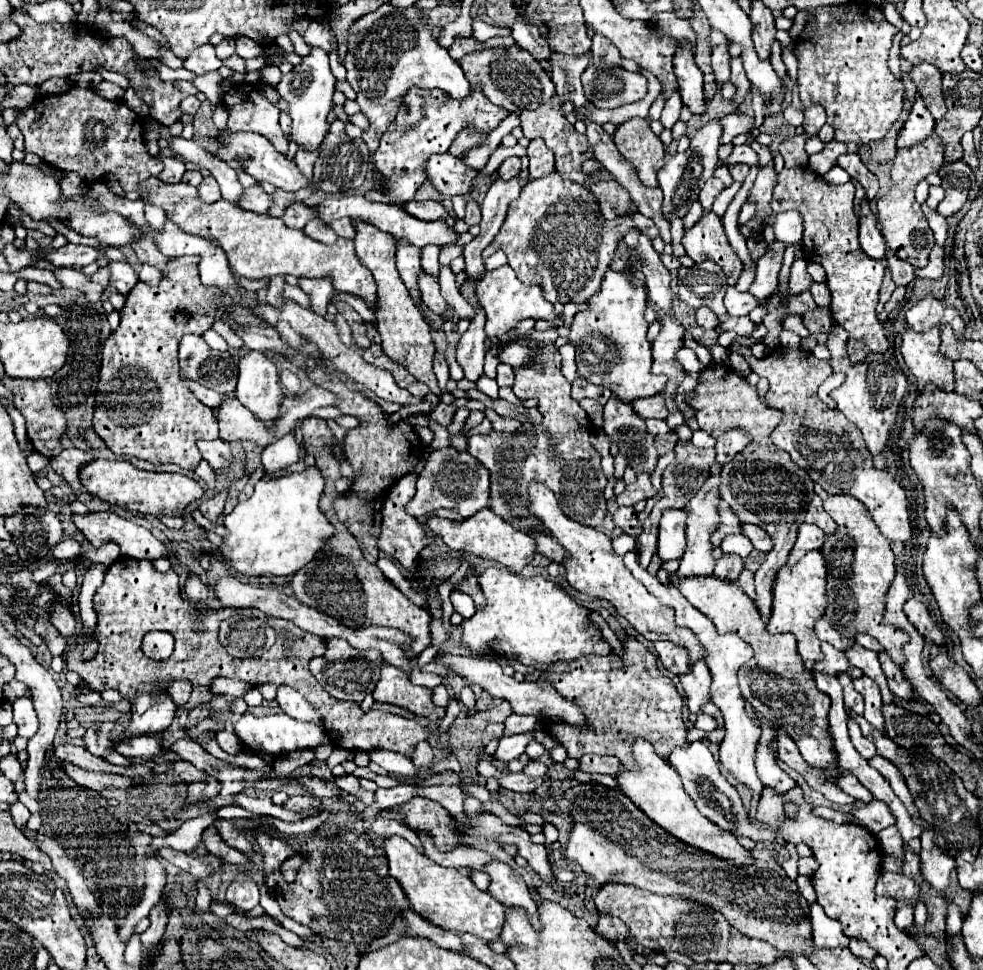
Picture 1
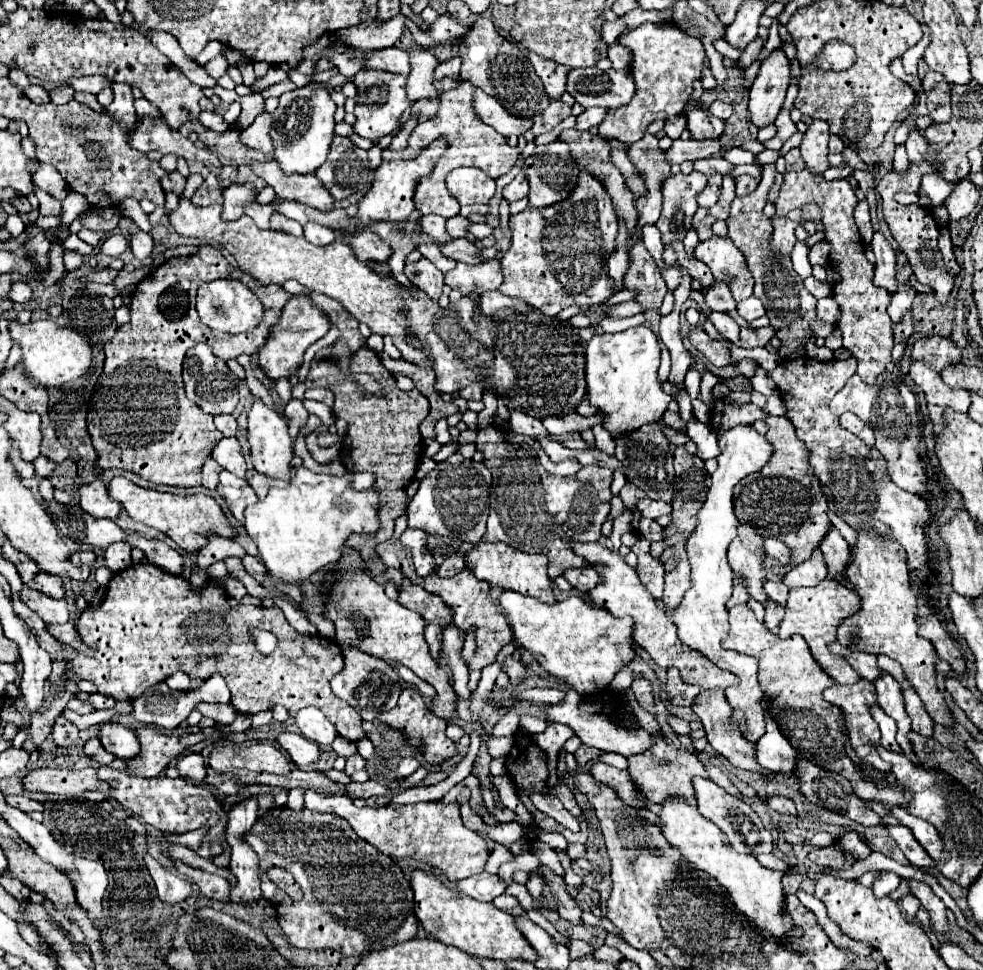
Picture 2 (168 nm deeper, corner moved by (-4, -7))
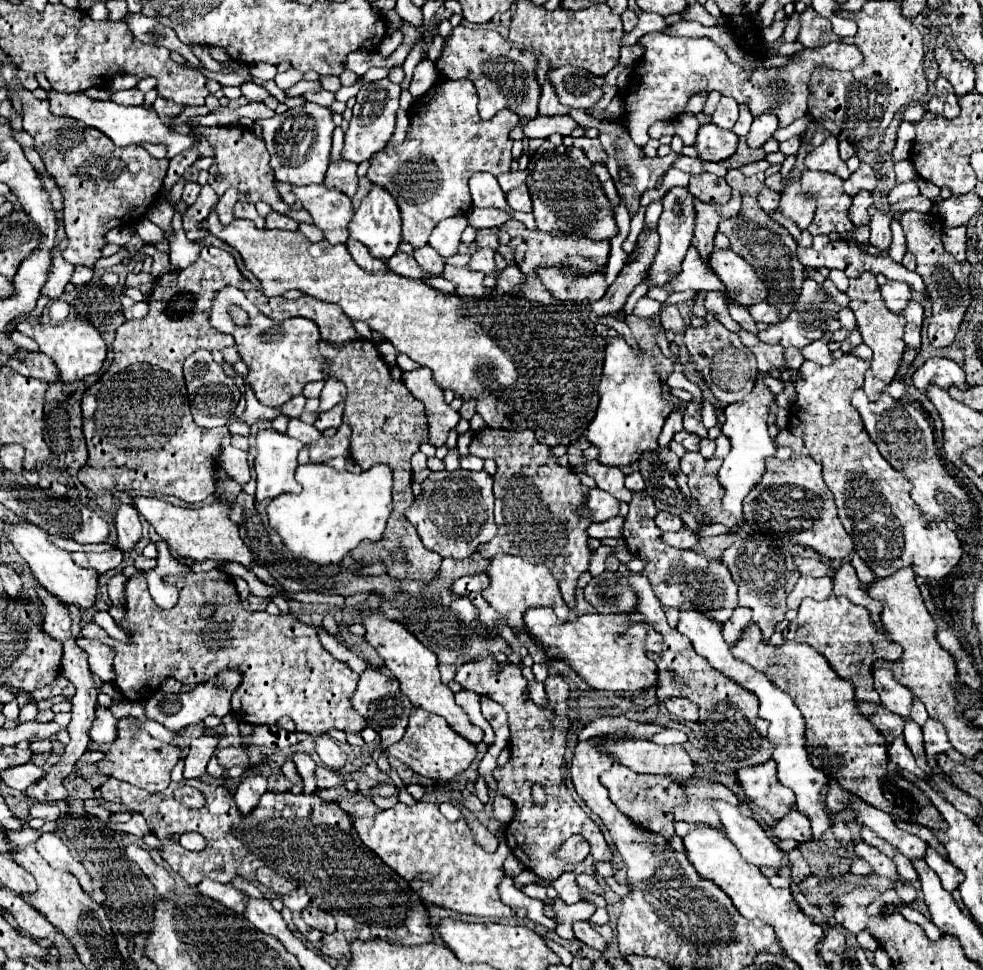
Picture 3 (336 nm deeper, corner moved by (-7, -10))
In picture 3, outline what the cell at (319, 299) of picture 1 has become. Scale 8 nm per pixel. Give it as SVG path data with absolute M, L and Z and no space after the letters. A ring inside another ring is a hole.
M230 286L230 288L222 288L216 292L216 296L212 300L212 308L208 312L208 320L214 330L228 332L234 336L236 350L240 352L242 360L248 364L248 382L250 382L256 398L264 406L280 408L292 396L300 394L304 384L314 382L314 380L326 380L326 376L328 376L328 364L324 362L322 354L318 352L320 332L318 332L316 324L308 318L294 316L294 318L282 320L282 322L278 322L278 330L276 330L274 320L260 314L258 308L244 296L242 290ZM230 304L238 304L240 308L244 308L248 312L248 316L250 316L248 326L240 328L230 320L228 312L226 312L226 308Z

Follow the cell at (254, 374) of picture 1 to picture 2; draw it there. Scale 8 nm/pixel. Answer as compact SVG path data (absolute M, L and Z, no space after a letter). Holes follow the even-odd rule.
M255 399L253 405L249 407L249 431L247 431L247 441L249 441L249 451L251 451L251 463L257 469L257 473L267 475L271 479L283 479L289 481L289 469L291 469L291 459L293 459L293 439L287 433L287 423L283 421L281 415L277 415L271 407L267 407L261 399Z

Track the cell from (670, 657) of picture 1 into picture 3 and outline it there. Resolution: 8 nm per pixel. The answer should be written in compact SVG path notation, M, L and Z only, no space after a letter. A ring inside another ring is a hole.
M668 698L664 700L664 704L668 712L674 714L678 720L690 720L690 722L698 720L698 706L686 698Z

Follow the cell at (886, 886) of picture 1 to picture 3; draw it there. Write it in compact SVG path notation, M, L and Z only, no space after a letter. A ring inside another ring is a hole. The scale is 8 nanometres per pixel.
M858 842L854 846L854 854L862 860L866 860L870 866L872 866L872 872L868 874L868 878L874 878L874 876L884 876L888 880L892 880L894 884L898 882L898 872L896 872L896 866L894 862L882 854L878 848L866 844L866 842Z

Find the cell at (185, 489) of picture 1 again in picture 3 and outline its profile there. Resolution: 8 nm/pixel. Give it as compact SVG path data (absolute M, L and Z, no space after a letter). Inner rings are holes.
M228 480L224 486L226 500L214 502L210 506L180 508L170 502L164 502L158 498L144 498L144 496L134 498L134 506L136 506L140 518L154 526L154 530L160 534L162 540L166 540L170 544L170 548L174 550L174 554L178 558L192 560L192 562L196 562L196 560L226 560L226 562L240 562L250 568L252 554L240 538L238 526L228 518L228 502L232 500L232 496L236 496L236 492L238 492L238 484Z

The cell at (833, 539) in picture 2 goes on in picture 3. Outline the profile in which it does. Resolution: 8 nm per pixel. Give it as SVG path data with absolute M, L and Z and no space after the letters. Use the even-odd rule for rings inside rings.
M840 560L840 566L834 568L834 594L836 596L838 594L840 596L846 596L850 602L868 608L870 614L872 614L872 618L874 618L874 622L880 626L880 604L876 604L868 596L868 592L864 592L862 584L858 582L856 570L846 560Z

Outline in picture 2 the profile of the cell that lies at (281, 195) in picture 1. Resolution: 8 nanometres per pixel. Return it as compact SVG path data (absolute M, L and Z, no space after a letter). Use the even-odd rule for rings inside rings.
M253 203L253 205L245 205L245 215L249 215L259 229L269 229L269 217L273 215L273 205L267 203L267 205L259 205L259 203Z

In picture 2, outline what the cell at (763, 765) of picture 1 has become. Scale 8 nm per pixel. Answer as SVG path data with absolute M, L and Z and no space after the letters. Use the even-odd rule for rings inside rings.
M769 797L767 799L767 805L777 811L777 813L785 813L785 815L793 815L797 817L797 811L795 811L795 803L787 797Z

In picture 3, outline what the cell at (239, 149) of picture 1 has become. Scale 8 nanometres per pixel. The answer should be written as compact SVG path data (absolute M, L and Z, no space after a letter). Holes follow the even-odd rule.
M324 184L292 186L292 192L310 212L330 244L344 244L348 240L348 222L354 216L348 196L326 188Z

